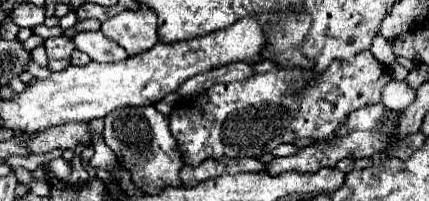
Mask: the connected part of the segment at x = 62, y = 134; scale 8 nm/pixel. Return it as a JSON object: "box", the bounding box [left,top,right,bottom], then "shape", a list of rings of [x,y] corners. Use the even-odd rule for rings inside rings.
{"box":[27,122,91,154],"shape":[[[69,122],[51,130],[37,132],[37,138],[27,146],[33,150],[33,154],[45,154],[53,148],[75,148],[79,142],[91,142],[89,128],[83,122]]]}

